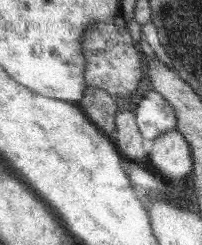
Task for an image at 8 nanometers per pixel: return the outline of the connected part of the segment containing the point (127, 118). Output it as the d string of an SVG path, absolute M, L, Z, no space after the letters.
M131 110L117 111L115 115L115 144L118 144L119 152L123 153L129 161L139 165L147 162L149 152L143 148L144 137L138 129L136 116Z

